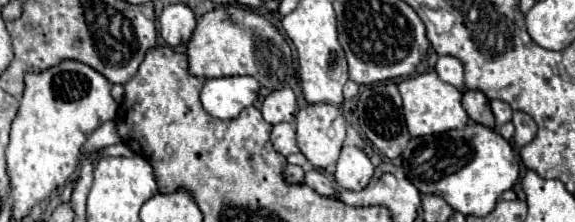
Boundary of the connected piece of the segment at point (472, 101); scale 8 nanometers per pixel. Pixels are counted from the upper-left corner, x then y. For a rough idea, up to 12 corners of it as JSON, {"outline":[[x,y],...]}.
{"outline":[[477,89],[463,91],[467,115],[495,127],[489,99]]}

